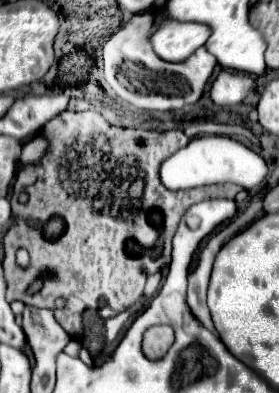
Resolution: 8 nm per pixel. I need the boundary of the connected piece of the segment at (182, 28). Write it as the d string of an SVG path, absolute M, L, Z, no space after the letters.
M162 18L160 30L150 38L154 52L166 62L184 62L206 44L210 28L196 22L176 22Z

